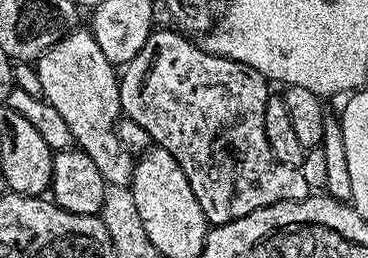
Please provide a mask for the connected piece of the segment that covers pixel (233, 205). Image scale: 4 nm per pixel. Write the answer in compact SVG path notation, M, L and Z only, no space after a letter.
M153 29L138 56L123 67L124 74L122 70L119 75L120 109L146 131L159 149L174 156L209 223L221 226L279 202L306 200L310 195L306 176L299 168L279 162L266 140L264 113L270 97L269 79L245 62L199 50L184 39L187 37L183 33L172 30Z

